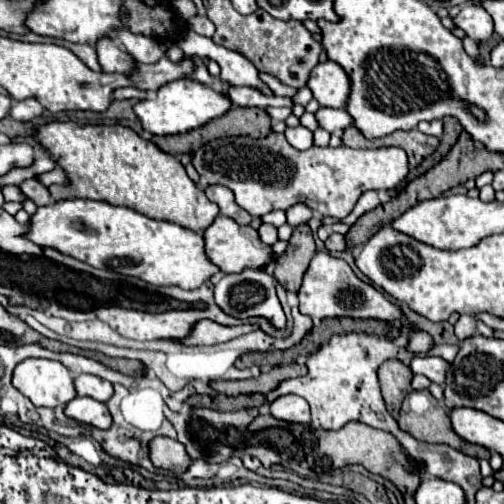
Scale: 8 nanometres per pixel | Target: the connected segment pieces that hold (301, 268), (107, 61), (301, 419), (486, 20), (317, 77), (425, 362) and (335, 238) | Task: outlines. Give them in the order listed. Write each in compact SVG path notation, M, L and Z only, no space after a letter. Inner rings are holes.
M299 225L289 239L289 247L283 255L275 257L275 277L291 293L297 293L307 271L309 261L315 255L315 239L309 225Z
M103 37L97 45L97 55L99 55L99 63L103 67L105 73L129 73L135 67L135 61L123 53L109 37Z
M285 395L271 403L271 415L289 423L301 423L305 427L311 425L311 413L309 405L303 397L297 395Z
M477 3L463 5L461 13L455 17L455 23L473 41L485 41L493 35L493 17Z
M335 61L319 63L309 77L309 89L321 107L347 107L347 93L351 93L351 79Z
M415 355L415 359L411 361L409 367L413 369L413 373L425 375L433 383L445 383L447 363L441 357L419 357L419 355Z
M333 233L327 241L325 241L325 247L329 249L329 251L351 251L351 247L347 245L347 239L343 237L343 235L339 235L339 233Z

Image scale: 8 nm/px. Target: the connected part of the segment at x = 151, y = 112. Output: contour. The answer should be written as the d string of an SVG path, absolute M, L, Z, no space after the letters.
M175 79L167 85L159 87L155 97L139 101L133 111L141 121L141 127L153 135L175 135L175 133L187 133L191 129L197 129L205 125L207 121L221 117L231 107L229 97L223 93L215 93L213 89L191 81L191 79Z

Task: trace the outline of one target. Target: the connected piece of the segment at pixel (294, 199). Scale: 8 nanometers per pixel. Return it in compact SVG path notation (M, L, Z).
M271 133L265 139L253 137L225 137L205 143L201 149L193 153L193 165L201 175L201 187L223 185L235 193L235 203L251 213L253 217L261 217L275 209L289 209L295 203L307 203L313 211L321 215L329 215L337 221L345 219L357 199L371 189L395 189L409 173L407 153L399 147L379 147L379 149L351 149L351 147L317 147L313 145L307 151L293 149L283 133Z

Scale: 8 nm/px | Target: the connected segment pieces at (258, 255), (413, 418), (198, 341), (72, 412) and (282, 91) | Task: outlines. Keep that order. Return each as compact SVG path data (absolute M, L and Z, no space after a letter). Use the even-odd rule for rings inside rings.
M223 215L217 217L213 221L213 225L205 231L205 251L207 251L209 259L225 273L241 273L243 269L261 269L273 259L271 245L265 245L259 239L257 229L243 227L235 221L231 221L231 217L223 217Z
M429 393L429 409L425 413L415 413L409 405L409 395L403 401L401 415L399 415L399 427L407 433L411 433L419 441L427 443L445 443L457 451L463 451L465 455L477 457L477 459L489 459L489 451L481 445L473 445L463 441L453 429L449 413L433 399Z
M199 321L189 337L181 339L185 345L215 345L223 341L231 341L239 335L245 335L249 331L255 331L255 325L239 325L239 327L223 327L213 321Z
M75 397L73 401L69 401L69 405L65 407L65 415L97 429L109 429L113 423L107 405L91 397Z
M259 72L259 78L273 91L274 95L292 98L297 89L283 85L277 78L267 73Z

